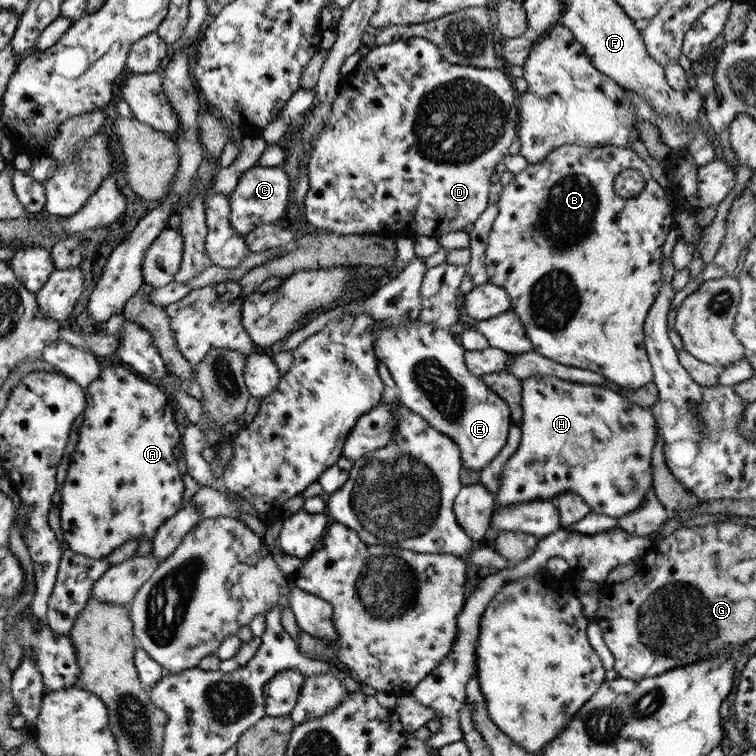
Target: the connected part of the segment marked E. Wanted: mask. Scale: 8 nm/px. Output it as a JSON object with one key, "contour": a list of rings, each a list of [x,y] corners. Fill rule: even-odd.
{"contour":[[[420,320],[406,326],[384,326],[377,322],[374,325],[374,355],[379,362],[388,367],[390,375],[399,391],[400,402],[410,408],[412,412],[419,414],[428,424],[439,430],[442,434],[452,438],[460,449],[460,456],[464,467],[482,471],[506,444],[510,430],[511,410],[503,398],[496,393],[482,392],[484,398],[470,398],[470,384],[478,384],[478,378],[470,376],[468,366],[464,362],[464,346],[458,344],[454,339],[452,331],[448,328],[436,328],[429,323],[422,323]]]}

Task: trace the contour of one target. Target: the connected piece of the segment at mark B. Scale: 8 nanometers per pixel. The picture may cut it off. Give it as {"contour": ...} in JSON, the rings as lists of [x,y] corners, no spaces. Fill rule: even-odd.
{"contour":[[[576,144],[559,146],[552,150],[542,162],[528,165],[519,174],[515,174],[509,184],[503,186],[500,199],[495,203],[498,206],[498,216],[491,226],[487,239],[487,248],[484,254],[485,270],[488,283],[494,286],[499,285],[510,295],[512,311],[524,325],[533,350],[564,366],[582,368],[600,374],[600,377],[603,377],[608,384],[622,393],[633,392],[654,381],[653,370],[648,355],[646,355],[644,322],[660,293],[663,244],[670,228],[675,226],[673,210],[666,202],[667,197],[666,189],[654,180],[649,166],[638,156],[638,153],[630,148],[618,148],[618,146],[588,147],[576,146]],[[627,168],[640,170],[646,185],[636,197],[626,199],[618,196],[613,190],[614,179]]]}

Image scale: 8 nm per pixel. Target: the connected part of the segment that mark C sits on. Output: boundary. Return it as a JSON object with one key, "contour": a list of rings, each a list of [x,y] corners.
{"contour":[[[260,163],[245,170],[230,197],[230,223],[238,234],[244,236],[260,224],[278,223],[288,208],[291,186],[288,173],[283,166],[262,166]]]}

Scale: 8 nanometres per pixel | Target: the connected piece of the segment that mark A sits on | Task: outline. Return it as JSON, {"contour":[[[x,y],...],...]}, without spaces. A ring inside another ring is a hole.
{"contour":[[[105,365],[101,374],[88,387],[84,388],[86,392],[86,409],[84,409],[84,422],[78,428],[78,441],[75,451],[70,455],[71,468],[66,472],[64,484],[60,490],[61,502],[61,525],[63,540],[68,544],[72,551],[88,558],[99,559],[106,557],[116,548],[122,546],[127,540],[138,538],[138,540],[150,540],[153,542],[154,535],[166,520],[169,520],[176,511],[182,509],[182,498],[184,496],[184,482],[182,480],[183,469],[180,459],[177,456],[179,451],[181,436],[180,427],[176,423],[176,413],[174,413],[174,400],[172,397],[158,386],[149,382],[148,378],[143,378],[134,373],[127,366]]]}

